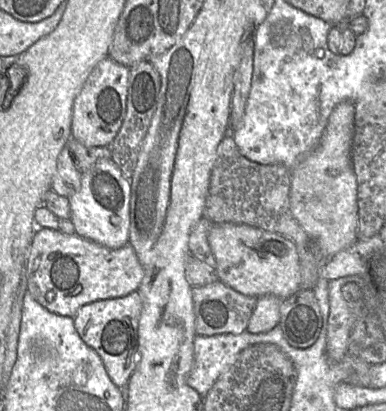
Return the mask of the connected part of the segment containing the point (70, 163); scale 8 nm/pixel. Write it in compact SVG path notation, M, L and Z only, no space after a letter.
M64 147L57 158L51 189L69 198L79 190L81 177L82 171L76 165L69 147Z

